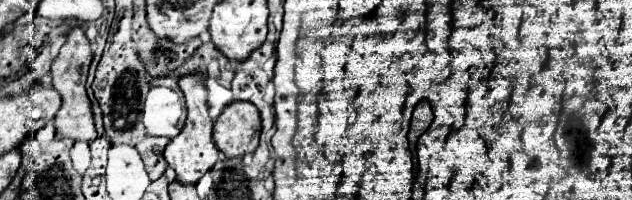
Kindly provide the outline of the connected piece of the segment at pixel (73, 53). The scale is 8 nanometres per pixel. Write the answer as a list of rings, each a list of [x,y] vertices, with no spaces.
[[[76,27],[76,29],[72,29],[68,33],[66,43],[62,45],[60,55],[56,57],[56,61],[52,63],[52,69],[50,69],[52,85],[62,97],[62,107],[54,117],[54,127],[62,137],[72,139],[72,141],[84,141],[84,143],[92,143],[96,139],[96,129],[94,129],[94,121],[92,121],[92,109],[90,109],[90,101],[88,101],[88,95],[86,95],[86,89],[84,89],[90,61],[92,61],[90,43],[88,43],[86,35],[82,33],[82,29]]]

